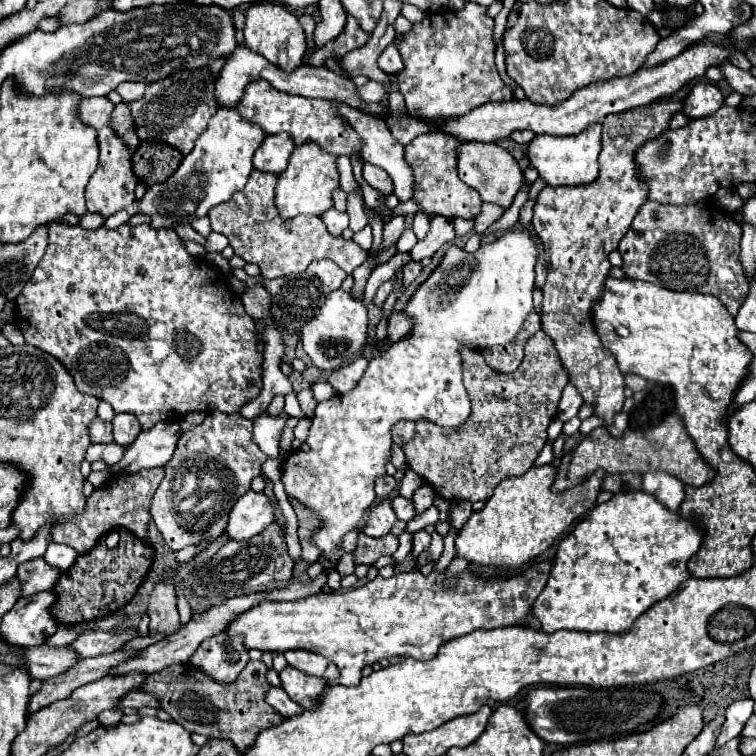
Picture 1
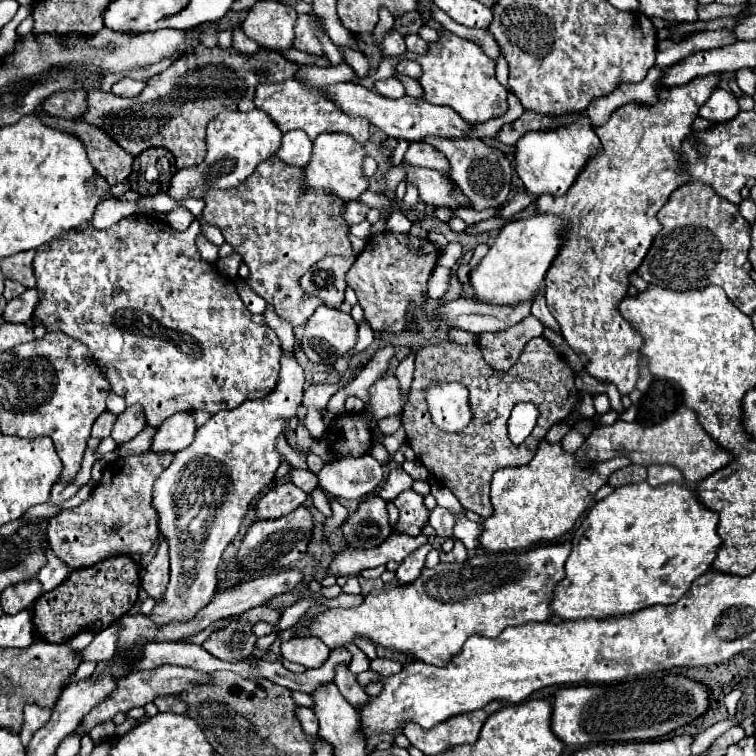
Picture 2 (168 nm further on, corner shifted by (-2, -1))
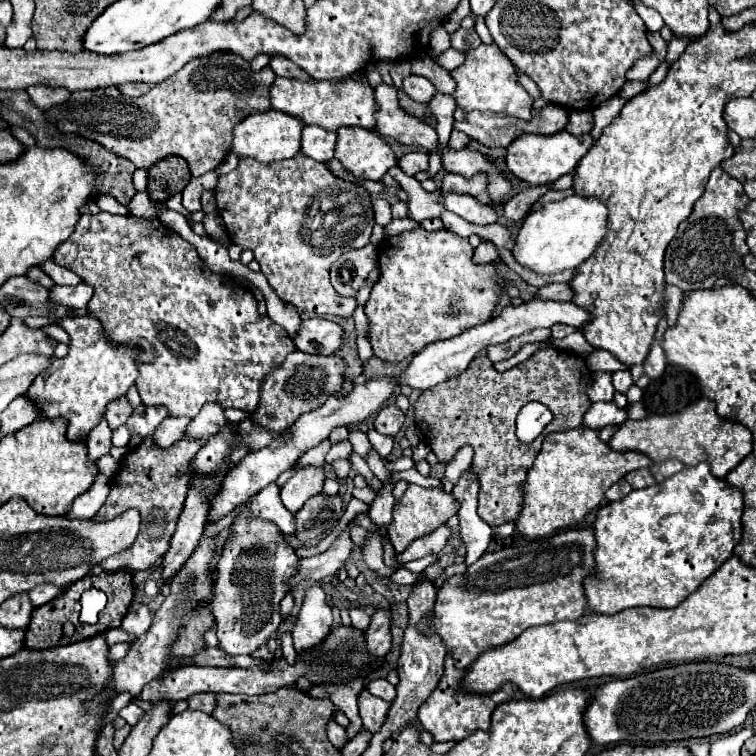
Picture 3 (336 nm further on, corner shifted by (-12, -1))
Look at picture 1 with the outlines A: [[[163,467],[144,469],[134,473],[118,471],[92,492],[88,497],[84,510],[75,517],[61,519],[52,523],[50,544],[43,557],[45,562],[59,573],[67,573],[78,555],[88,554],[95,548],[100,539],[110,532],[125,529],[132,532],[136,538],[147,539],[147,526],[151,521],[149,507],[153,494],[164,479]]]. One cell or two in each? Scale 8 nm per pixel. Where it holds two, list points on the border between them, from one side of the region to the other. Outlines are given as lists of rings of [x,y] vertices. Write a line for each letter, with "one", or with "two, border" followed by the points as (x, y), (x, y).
A: two, border (51, 541), (67, 544), (78, 554)

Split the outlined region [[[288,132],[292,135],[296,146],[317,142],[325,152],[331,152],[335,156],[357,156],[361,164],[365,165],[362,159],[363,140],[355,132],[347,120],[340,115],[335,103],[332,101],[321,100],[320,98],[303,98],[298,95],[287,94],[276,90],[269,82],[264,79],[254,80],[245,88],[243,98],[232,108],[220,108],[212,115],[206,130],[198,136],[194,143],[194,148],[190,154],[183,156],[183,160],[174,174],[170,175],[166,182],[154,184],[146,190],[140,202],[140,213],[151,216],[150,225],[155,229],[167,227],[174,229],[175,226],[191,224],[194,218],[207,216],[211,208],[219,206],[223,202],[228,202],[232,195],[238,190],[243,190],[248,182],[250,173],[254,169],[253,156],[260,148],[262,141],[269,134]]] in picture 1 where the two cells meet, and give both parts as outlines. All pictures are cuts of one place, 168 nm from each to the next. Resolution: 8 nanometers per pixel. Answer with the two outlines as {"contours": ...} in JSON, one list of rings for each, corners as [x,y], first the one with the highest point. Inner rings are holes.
{"contours":[[[[260,79],[254,80],[246,86],[243,98],[235,108],[238,109],[245,121],[258,124],[261,129],[264,129],[264,132],[267,132],[267,135],[288,132],[292,135],[296,146],[317,142],[325,152],[331,152],[337,157],[357,156],[360,158],[361,164],[365,165],[365,161],[362,159],[363,140],[347,120],[340,115],[332,101],[287,94],[276,90],[264,79]]],[[[220,108],[212,115],[206,130],[198,136],[190,154],[183,160],[166,182],[154,184],[146,190],[140,202],[140,213],[151,216],[155,229],[191,224],[194,218],[207,216],[211,208],[228,202],[238,190],[243,190],[254,169],[253,156],[265,140],[267,132],[258,124],[245,121],[238,109]]]]}

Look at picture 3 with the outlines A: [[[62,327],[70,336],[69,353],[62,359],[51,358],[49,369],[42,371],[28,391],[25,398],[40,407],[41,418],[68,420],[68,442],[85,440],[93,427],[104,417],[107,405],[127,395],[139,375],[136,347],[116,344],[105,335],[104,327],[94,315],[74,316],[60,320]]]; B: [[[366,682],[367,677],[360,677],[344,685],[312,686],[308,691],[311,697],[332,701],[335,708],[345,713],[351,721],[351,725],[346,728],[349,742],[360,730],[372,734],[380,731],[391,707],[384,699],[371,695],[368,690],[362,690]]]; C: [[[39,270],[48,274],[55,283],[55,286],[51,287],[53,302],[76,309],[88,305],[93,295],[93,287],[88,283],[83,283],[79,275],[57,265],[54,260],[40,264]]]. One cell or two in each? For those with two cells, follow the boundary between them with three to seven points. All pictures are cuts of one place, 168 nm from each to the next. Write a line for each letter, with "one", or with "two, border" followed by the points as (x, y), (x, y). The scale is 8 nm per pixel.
A: one
B: two, border (361, 689), (357, 696), (357, 707), (363, 729)
C: two, border (82, 282), (75, 285), (55, 285)

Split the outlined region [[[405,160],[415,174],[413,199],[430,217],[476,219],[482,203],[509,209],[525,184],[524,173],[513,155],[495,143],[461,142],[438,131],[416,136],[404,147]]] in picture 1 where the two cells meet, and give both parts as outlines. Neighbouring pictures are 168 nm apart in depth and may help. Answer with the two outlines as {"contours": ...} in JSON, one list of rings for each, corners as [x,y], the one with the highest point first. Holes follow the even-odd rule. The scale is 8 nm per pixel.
{"contours":[[[[430,131],[416,136],[404,147],[405,160],[412,167],[416,179],[413,199],[430,217],[439,215],[448,220],[476,219],[480,214],[482,207],[480,194],[464,184],[457,173],[456,147],[462,143],[448,134]]],[[[463,142],[456,147],[457,173],[460,180],[480,194],[482,203],[509,209],[516,194],[525,184],[524,173],[513,155],[495,143]]]]}

